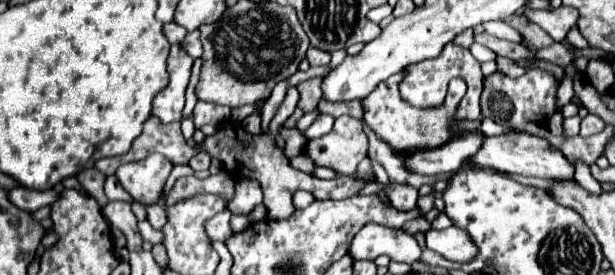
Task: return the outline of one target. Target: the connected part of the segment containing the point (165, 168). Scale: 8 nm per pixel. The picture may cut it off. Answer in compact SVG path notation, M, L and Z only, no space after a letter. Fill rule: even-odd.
M152 154L140 162L122 164L116 170L116 178L136 202L148 206L160 198L160 192L170 172L172 172L172 162L166 156Z

